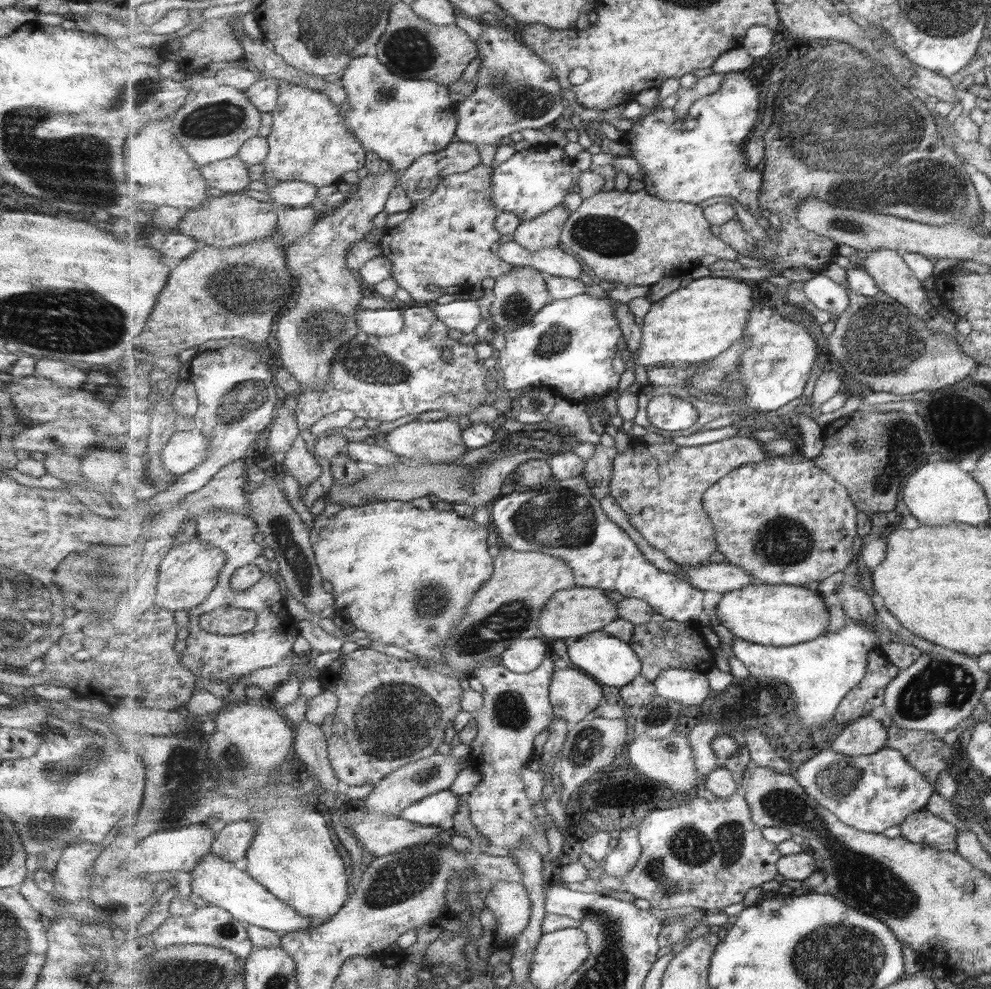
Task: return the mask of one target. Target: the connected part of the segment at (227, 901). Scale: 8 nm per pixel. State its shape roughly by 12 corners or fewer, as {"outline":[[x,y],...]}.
{"outline":[[213,852],[192,891],[237,921],[281,937],[315,925],[245,867]]}

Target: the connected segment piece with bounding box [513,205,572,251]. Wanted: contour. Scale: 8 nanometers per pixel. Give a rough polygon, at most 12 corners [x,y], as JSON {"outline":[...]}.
{"outline":[[567,206],[523,221],[513,240],[529,251],[558,247]]}

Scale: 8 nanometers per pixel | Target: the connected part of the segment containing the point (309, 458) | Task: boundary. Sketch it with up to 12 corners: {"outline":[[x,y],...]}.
{"outline":[[301,436],[285,454],[283,474],[307,488],[323,474]]}

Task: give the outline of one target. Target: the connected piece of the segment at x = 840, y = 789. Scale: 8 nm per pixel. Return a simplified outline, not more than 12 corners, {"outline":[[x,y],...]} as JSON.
{"outline":[[830,746],[795,776],[857,830],[883,834],[936,793],[901,750]]}

